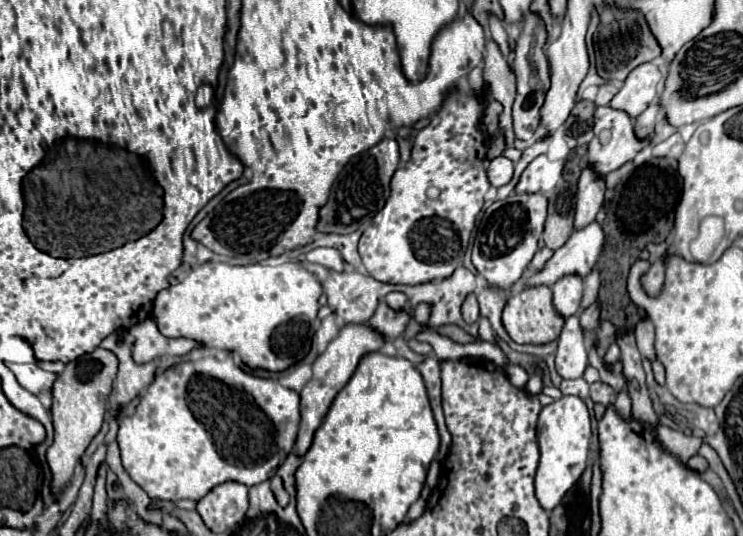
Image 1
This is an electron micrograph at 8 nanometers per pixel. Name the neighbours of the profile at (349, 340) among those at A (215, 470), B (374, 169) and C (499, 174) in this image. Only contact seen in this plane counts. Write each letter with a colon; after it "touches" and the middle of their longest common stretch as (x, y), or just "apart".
A: touches (299, 422)
B: apart
C: apart

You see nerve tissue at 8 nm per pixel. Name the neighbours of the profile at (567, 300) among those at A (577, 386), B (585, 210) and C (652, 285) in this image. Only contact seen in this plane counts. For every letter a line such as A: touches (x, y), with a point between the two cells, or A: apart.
A: apart
B: apart
C: apart

